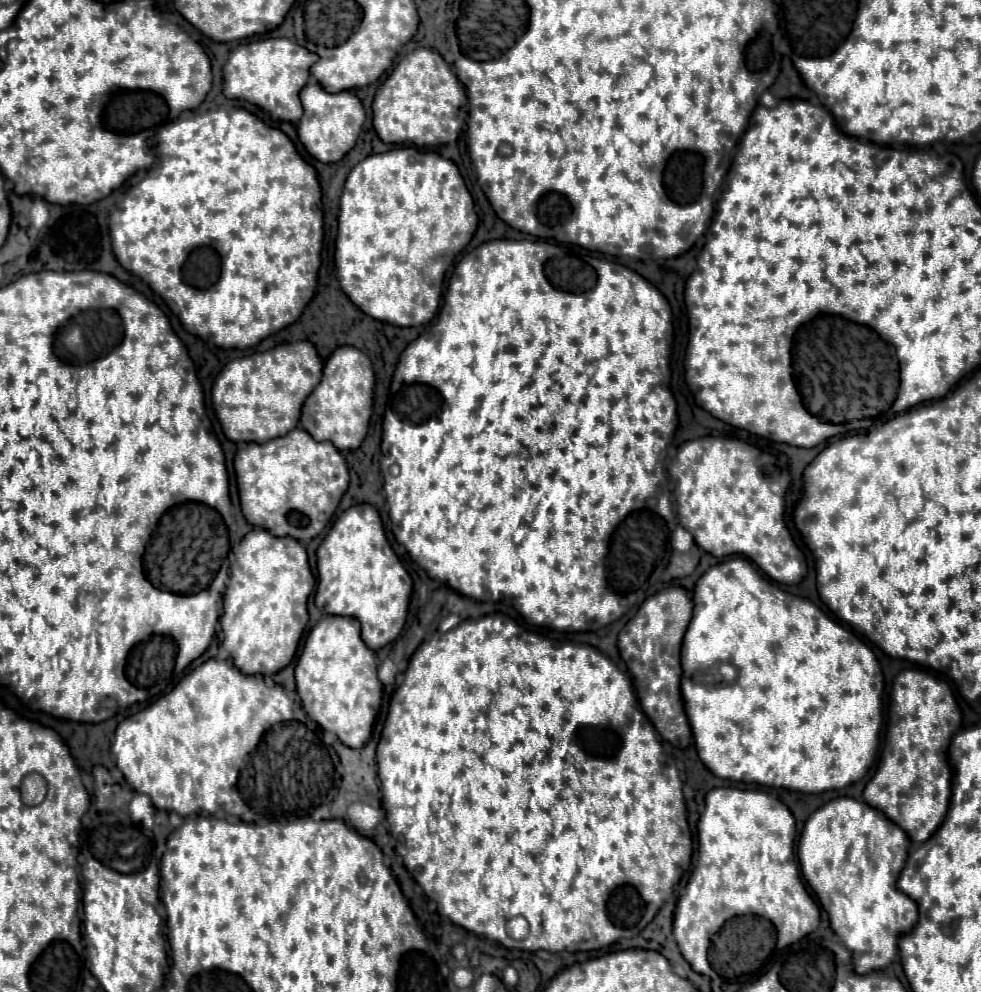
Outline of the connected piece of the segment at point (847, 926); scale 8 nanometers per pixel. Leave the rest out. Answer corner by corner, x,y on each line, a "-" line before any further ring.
837,797
829,801
817,809
803,827
797,847
803,877
817,893
823,909
829,913
833,931
839,935
843,945
853,951
853,965
859,975
887,967
897,955
899,937
909,933
917,923
917,903
897,889
897,877
905,865
909,845
911,839
903,833
903,829
899,829
899,825
887,819
887,815
879,809
853,797

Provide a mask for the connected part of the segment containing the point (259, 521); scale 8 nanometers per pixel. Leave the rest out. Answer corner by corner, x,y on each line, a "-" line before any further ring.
295,427
287,435
275,437
269,443
249,443
247,447
238,450
233,463
235,463
239,499
245,519
251,525
269,529
277,537
289,535
299,541
311,541
313,537
317,537
331,521
331,515
335,513
343,493
349,487
349,469
339,449
329,441
323,443
315,441
301,427

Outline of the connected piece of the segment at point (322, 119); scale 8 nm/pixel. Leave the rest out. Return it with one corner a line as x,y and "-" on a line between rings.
311,81
301,91
301,103
305,113
299,121
297,133
309,155
321,163
335,163
343,159
357,143
357,137
365,123
365,109
361,99
353,91
329,93
317,81

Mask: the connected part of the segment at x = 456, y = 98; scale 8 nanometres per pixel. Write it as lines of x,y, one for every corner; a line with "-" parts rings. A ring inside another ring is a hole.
427,47
405,55
379,87
373,101
373,127
385,143
443,145
459,137
461,107
467,101
465,87
445,59

